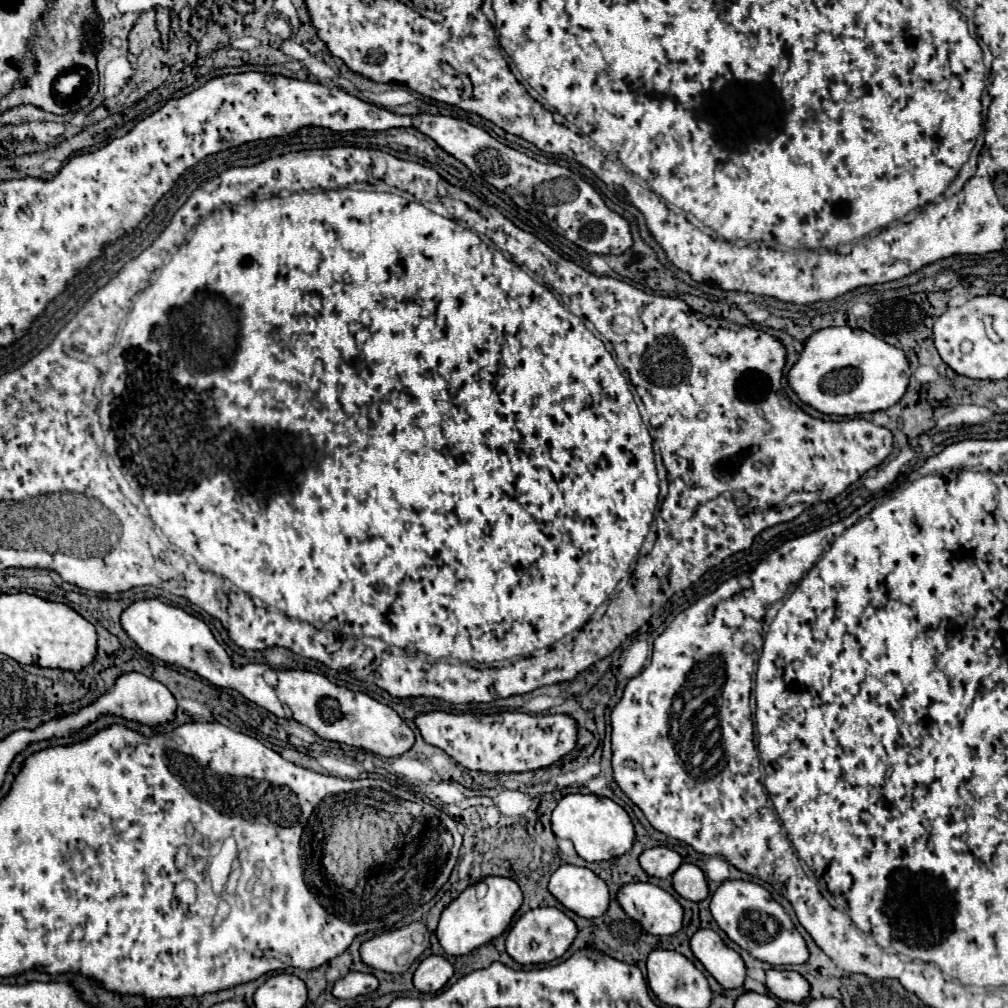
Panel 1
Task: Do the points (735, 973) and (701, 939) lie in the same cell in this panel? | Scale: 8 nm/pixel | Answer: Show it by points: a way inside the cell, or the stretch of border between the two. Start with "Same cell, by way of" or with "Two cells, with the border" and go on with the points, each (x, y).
Same cell, by way of (715, 955)

